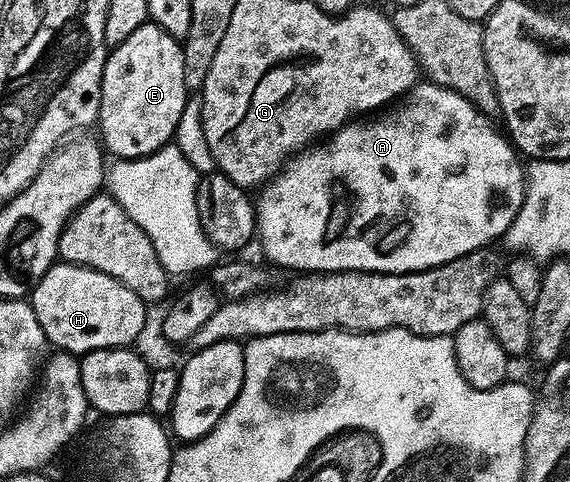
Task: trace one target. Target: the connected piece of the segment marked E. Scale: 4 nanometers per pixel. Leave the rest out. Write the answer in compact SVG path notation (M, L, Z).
M151 22L140 26L140 30L136 30L136 34L128 38L128 42L124 42L107 55L98 124L100 129L102 128L101 143L111 157L118 160L143 160L156 154L175 139L188 101L186 63L182 50L183 45L179 41Z

